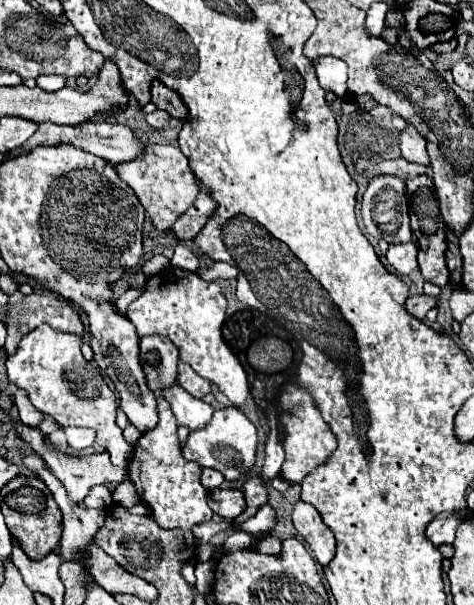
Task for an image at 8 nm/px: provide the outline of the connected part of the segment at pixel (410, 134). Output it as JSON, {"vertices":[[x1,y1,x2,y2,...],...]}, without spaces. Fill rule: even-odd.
{"vertices":[[407,125,407,129,401,131,399,149,401,149,401,155,411,163,421,163,421,165,429,163,425,139,419,135,419,131,413,125]]}

